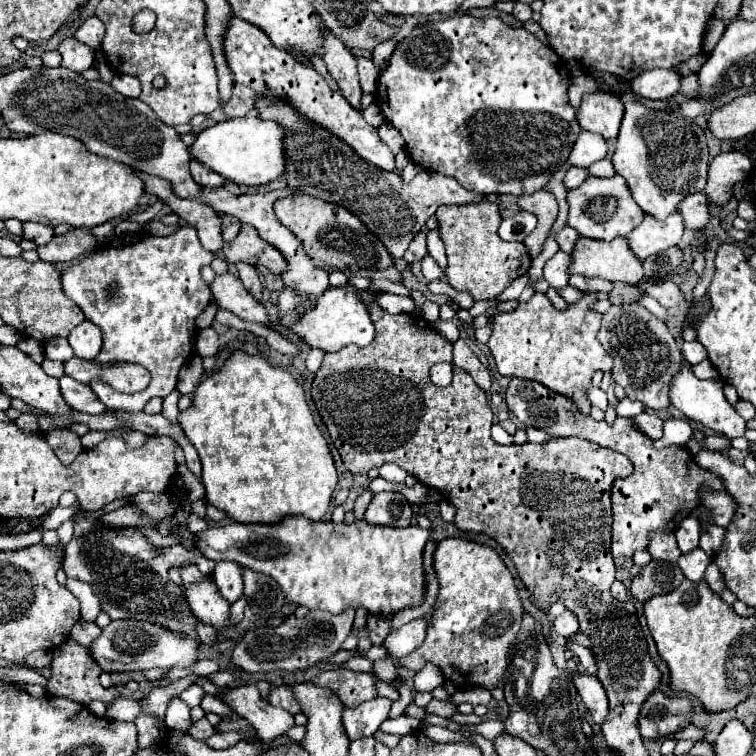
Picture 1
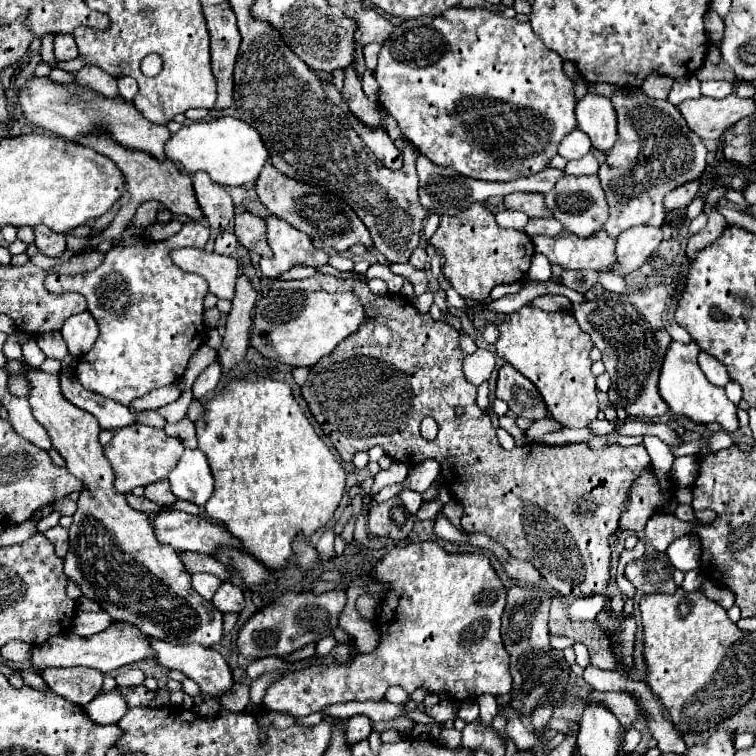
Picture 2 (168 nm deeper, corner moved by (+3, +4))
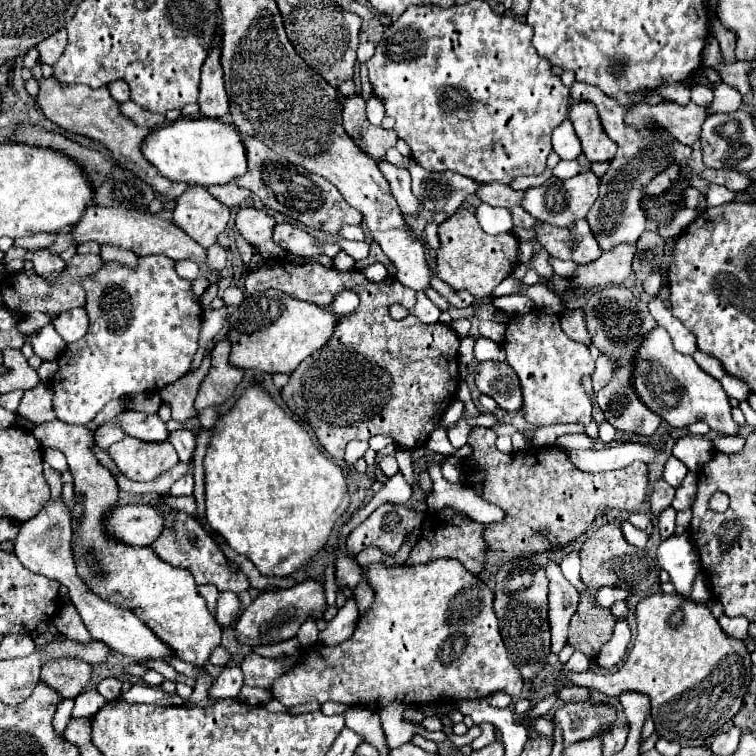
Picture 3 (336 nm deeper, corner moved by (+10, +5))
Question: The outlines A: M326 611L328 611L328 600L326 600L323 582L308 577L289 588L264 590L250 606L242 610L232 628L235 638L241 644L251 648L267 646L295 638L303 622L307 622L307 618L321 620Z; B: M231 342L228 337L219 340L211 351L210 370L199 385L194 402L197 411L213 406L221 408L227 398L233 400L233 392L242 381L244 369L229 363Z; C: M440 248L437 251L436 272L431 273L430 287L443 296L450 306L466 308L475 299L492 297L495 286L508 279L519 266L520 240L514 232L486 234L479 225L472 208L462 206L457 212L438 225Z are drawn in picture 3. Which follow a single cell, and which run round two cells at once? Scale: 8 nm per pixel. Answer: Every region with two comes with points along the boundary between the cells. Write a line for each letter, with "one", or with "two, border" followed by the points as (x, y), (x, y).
A: one
B: one
C: two, border (436, 272), (455, 290), (463, 289), (474, 299)

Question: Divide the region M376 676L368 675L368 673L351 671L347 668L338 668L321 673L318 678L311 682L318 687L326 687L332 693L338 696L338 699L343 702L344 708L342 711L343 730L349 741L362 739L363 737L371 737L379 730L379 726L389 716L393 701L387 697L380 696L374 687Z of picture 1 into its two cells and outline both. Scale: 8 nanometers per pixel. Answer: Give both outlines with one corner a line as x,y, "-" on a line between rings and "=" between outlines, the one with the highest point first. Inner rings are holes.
338,668
321,673
311,682
335,693
343,702
344,707
355,707
379,696
374,687
375,681
376,676
368,675
368,673
=
379,695
355,707
344,707
342,724
349,741
373,736
388,718
393,703
391,699

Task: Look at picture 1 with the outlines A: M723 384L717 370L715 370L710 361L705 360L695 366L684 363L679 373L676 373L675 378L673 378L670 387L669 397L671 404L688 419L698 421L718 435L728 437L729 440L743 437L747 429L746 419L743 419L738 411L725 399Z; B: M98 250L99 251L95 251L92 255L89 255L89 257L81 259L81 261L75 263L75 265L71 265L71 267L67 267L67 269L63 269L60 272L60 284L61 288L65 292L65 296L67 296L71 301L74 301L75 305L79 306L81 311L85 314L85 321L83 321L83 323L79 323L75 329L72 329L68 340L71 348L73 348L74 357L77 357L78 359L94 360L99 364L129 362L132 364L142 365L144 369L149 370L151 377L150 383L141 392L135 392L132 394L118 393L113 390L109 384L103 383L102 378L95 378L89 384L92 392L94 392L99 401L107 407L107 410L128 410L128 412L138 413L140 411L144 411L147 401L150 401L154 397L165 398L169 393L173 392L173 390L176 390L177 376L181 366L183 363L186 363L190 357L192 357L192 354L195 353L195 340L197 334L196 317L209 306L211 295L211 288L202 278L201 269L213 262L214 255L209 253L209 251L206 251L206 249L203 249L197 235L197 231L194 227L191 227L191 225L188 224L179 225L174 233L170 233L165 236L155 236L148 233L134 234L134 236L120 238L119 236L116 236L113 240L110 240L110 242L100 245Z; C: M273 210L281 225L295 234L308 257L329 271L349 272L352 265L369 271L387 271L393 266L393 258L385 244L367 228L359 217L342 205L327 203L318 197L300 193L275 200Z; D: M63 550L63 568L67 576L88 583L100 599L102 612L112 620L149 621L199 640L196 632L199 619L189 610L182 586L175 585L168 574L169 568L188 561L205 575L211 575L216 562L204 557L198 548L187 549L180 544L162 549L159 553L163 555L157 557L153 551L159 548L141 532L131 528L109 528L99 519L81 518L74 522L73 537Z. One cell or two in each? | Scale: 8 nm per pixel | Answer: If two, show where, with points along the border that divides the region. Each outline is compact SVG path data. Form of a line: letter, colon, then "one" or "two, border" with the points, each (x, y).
A: two, border (692, 366), (691, 371), (700, 379), (718, 378)
B: two, border (85, 319), (90, 320), (101, 331), (100, 350), (94, 359)
C: one
D: one

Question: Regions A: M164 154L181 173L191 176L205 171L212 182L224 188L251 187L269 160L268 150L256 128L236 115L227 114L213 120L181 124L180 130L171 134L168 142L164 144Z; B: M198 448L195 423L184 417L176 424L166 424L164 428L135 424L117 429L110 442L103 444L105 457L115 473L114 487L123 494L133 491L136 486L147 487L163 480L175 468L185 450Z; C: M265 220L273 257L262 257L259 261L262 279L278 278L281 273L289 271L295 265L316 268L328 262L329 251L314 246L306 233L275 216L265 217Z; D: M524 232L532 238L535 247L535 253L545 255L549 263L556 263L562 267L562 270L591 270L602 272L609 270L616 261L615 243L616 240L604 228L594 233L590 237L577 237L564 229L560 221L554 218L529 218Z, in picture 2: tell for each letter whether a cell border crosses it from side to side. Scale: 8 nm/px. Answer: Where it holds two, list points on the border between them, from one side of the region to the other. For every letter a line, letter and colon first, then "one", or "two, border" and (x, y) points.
A: one
B: two, border (163, 428), (168, 435), (178, 438), (186, 448)
C: one
D: two, border (565, 231), (556, 236), (540, 234), (530, 237)

